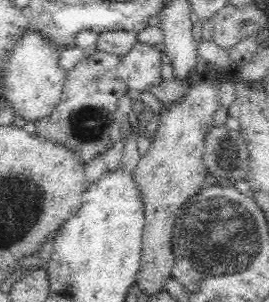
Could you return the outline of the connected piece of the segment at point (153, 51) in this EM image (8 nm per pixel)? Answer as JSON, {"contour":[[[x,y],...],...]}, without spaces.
{"contour":[[[134,42],[130,52],[118,64],[118,76],[126,82],[129,89],[139,93],[149,92],[151,87],[161,84],[161,67],[164,63],[161,46],[150,46]]]}

